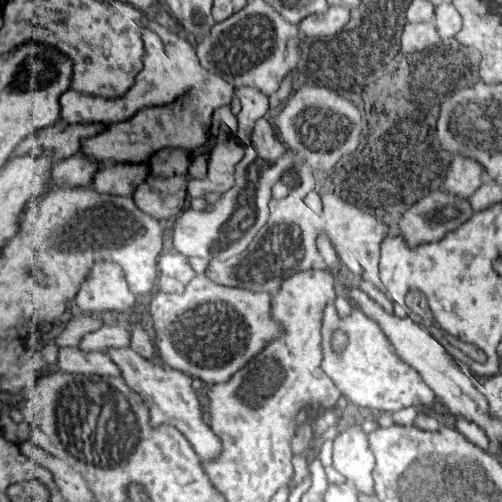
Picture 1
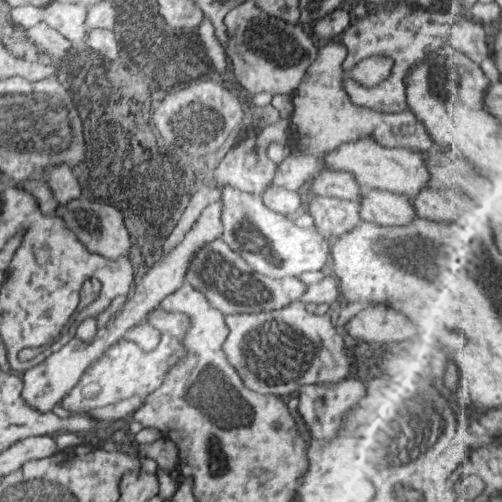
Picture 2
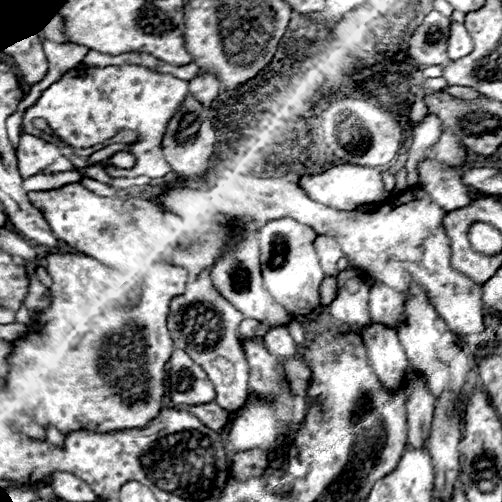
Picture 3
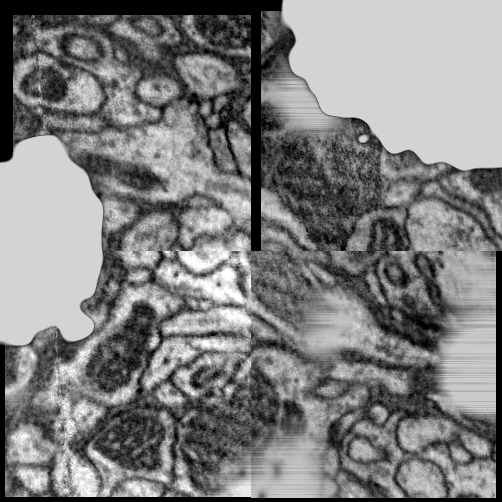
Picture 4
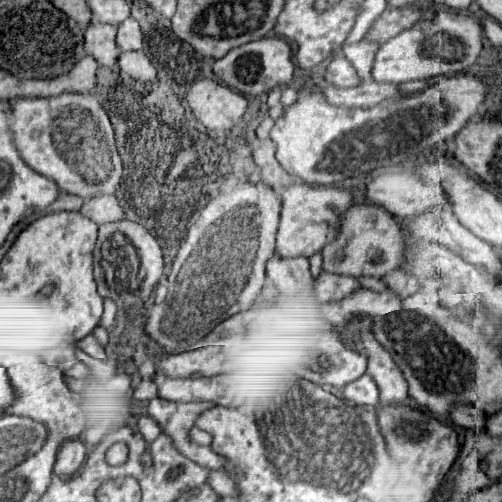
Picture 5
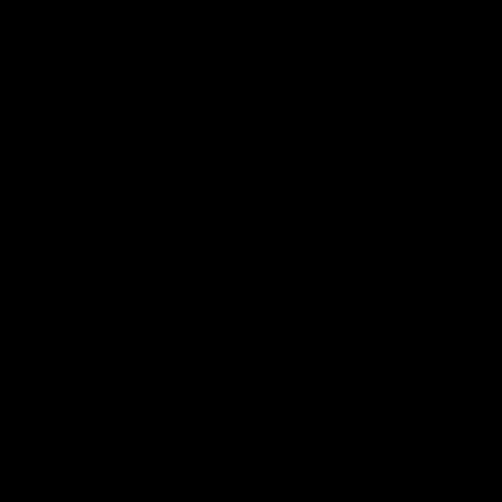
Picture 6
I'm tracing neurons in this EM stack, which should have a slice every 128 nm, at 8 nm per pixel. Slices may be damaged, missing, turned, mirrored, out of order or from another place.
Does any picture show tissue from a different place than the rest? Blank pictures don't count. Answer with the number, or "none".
none

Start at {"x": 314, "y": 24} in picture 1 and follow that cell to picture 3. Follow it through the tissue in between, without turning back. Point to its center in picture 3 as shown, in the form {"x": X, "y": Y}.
{"x": 427, "y": 46}

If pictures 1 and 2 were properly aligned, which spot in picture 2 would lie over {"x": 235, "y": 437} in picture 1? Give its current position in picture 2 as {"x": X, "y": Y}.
{"x": 249, "y": 457}

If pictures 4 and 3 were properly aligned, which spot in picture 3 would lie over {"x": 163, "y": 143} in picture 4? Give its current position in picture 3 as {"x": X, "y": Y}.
{"x": 415, "y": 243}

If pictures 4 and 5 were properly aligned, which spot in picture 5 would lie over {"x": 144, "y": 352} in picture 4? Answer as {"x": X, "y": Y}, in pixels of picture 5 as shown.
{"x": 390, "y": 345}

